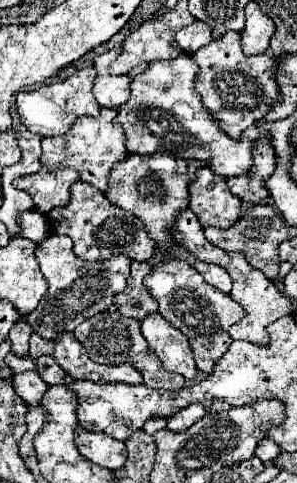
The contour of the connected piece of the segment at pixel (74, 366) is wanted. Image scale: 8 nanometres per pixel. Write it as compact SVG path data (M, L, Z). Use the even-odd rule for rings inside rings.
M64 332L54 340L54 360L66 374L78 380L90 380L96 384L104 382L126 382L126 384L140 384L142 374L132 364L120 366L104 366L96 364L88 358L86 348L74 338L72 332Z

